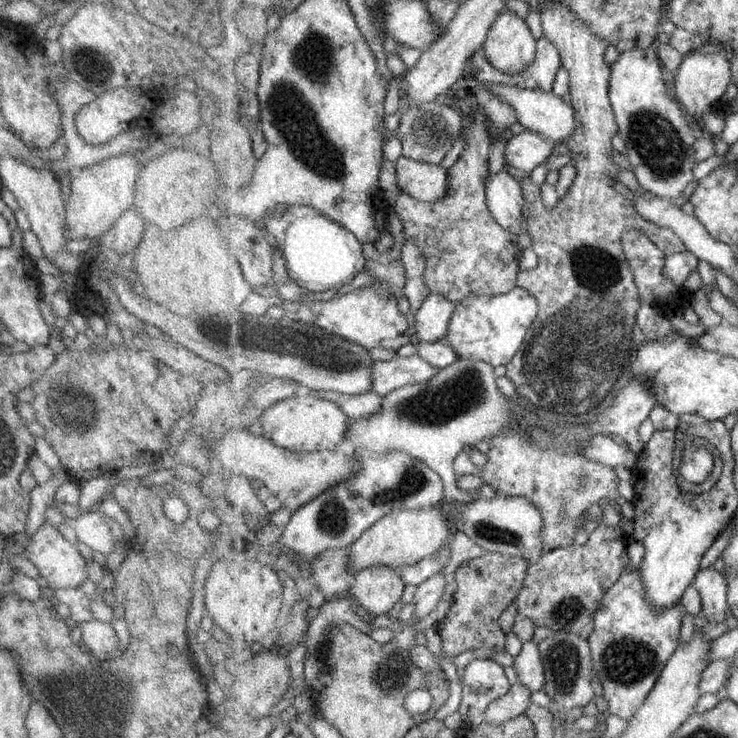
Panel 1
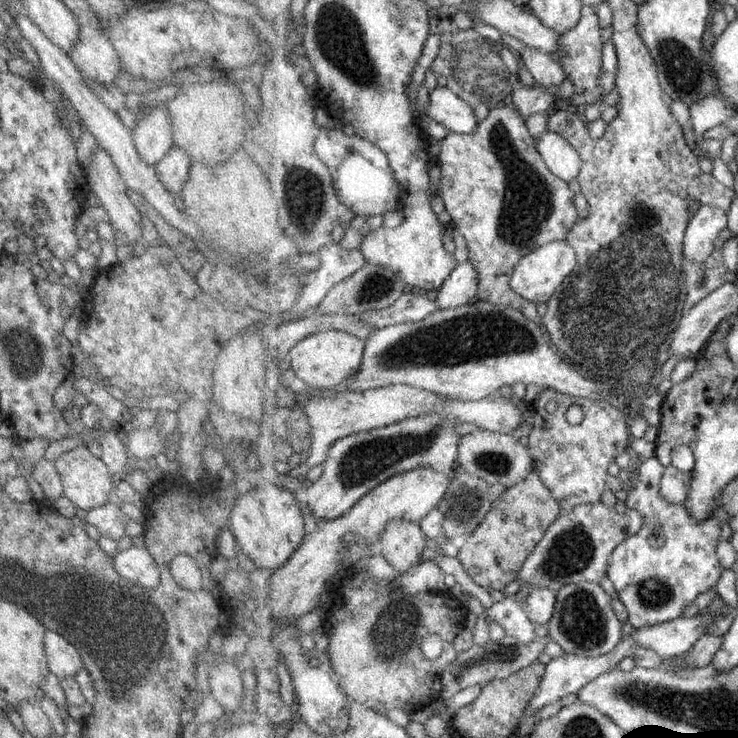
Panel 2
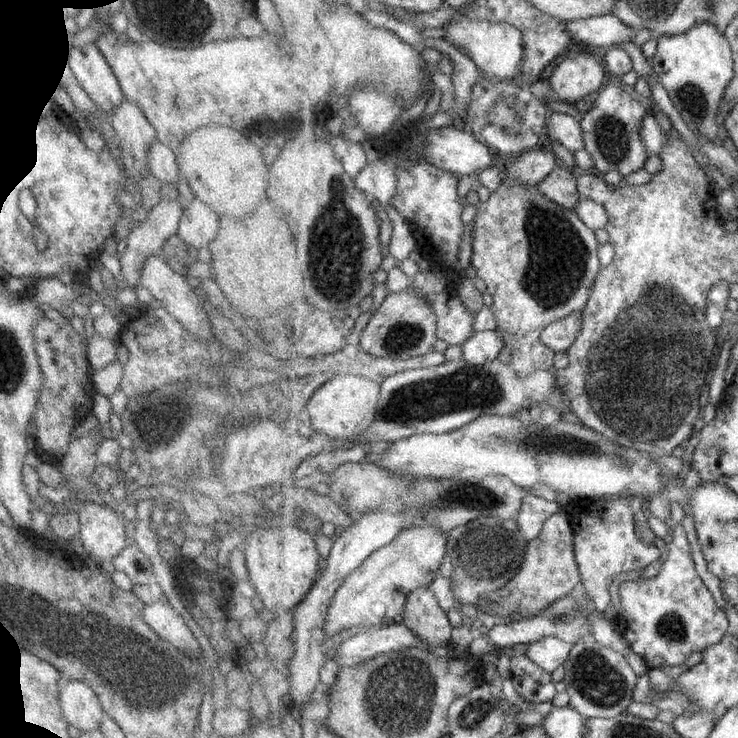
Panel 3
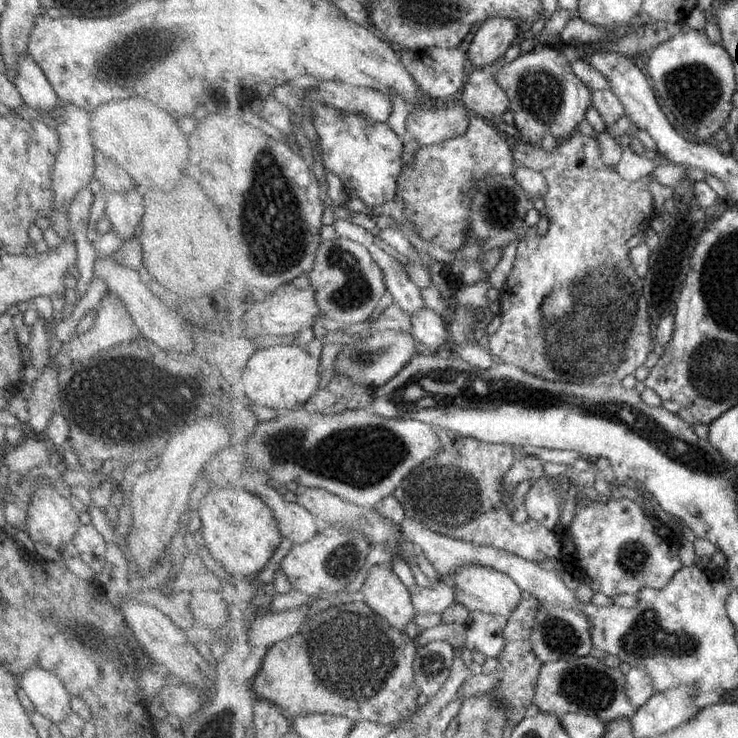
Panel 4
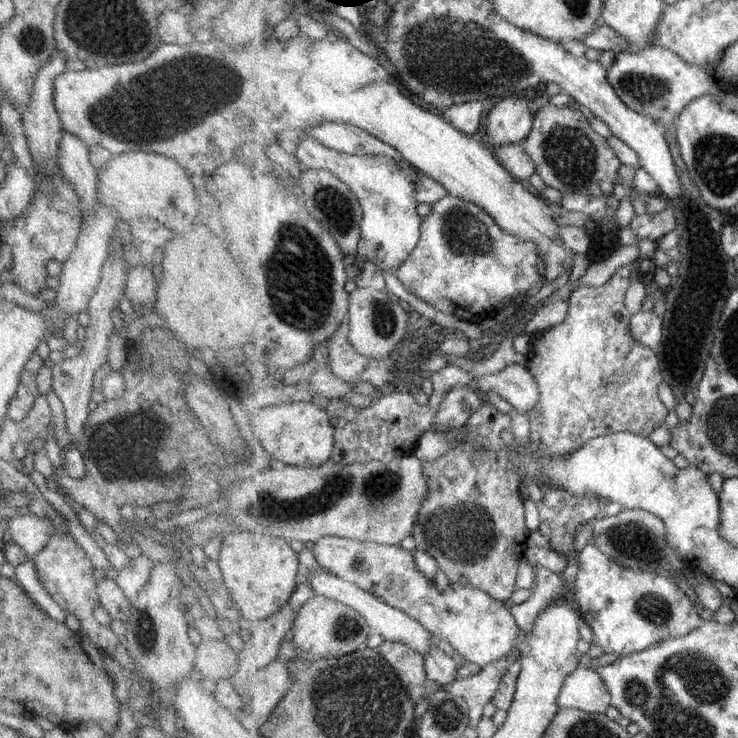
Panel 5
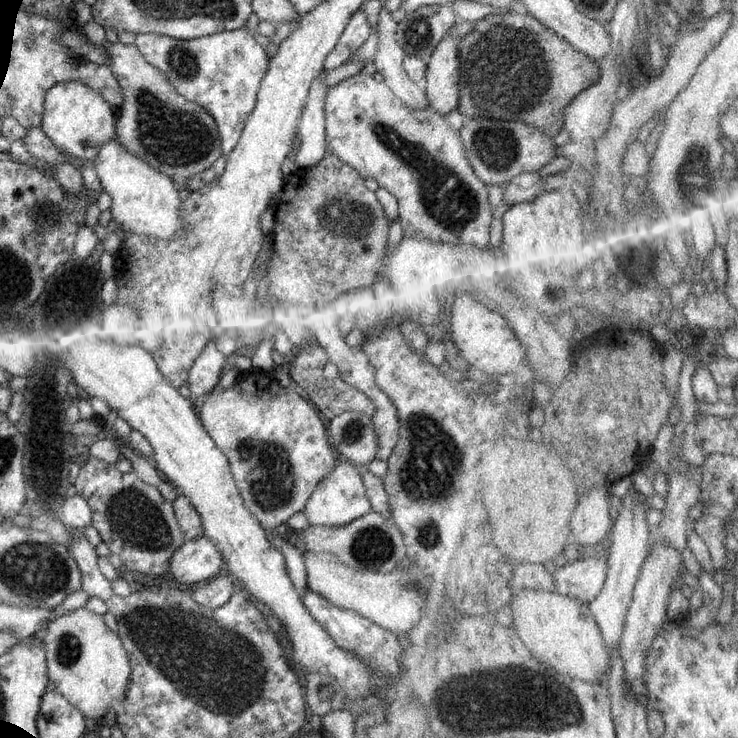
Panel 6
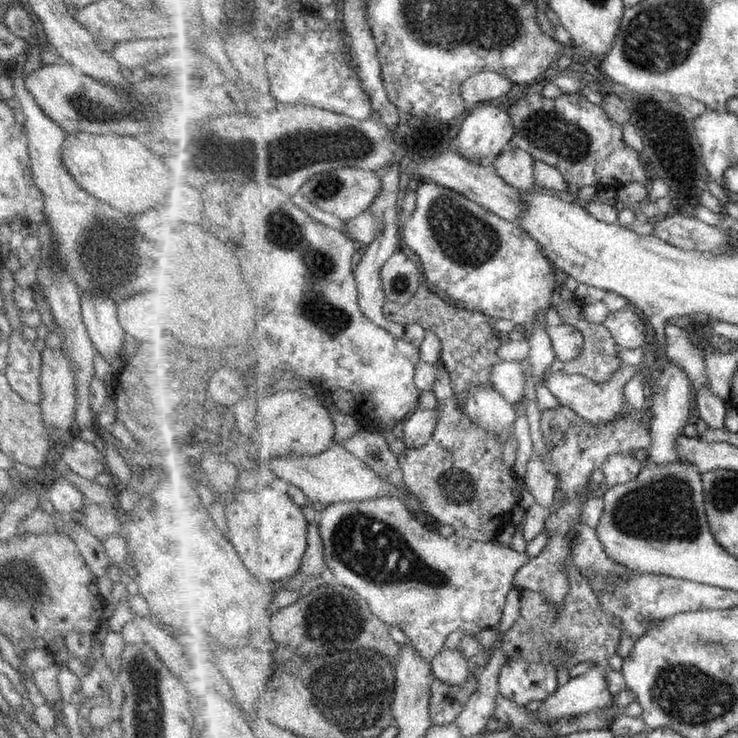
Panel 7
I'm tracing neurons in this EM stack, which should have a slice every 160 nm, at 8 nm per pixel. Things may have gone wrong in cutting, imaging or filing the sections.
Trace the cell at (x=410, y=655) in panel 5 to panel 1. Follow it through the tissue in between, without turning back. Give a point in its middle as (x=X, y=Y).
(x=376, y=590)

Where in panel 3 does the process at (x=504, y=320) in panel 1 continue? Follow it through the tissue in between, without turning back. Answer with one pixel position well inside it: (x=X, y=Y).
(x=559, y=336)

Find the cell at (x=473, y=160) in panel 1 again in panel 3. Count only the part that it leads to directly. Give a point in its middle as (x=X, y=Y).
(x=540, y=263)

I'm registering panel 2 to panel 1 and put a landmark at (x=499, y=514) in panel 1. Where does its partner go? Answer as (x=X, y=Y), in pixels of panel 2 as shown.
(x=528, y=454)

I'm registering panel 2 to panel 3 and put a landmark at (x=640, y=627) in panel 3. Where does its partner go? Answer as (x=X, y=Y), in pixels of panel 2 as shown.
(x=622, y=575)

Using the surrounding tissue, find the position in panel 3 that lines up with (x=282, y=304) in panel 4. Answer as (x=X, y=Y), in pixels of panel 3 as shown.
(x=342, y=342)

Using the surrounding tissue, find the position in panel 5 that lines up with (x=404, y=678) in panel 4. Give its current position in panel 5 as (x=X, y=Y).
(x=419, y=728)

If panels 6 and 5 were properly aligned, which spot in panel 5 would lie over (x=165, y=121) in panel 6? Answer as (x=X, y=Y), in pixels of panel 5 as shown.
(x=656, y=553)

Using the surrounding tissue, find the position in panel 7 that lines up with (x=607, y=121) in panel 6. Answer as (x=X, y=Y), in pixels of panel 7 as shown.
(x=244, y=670)

